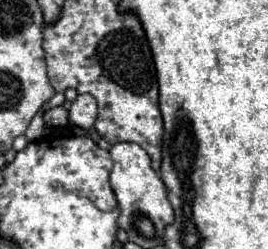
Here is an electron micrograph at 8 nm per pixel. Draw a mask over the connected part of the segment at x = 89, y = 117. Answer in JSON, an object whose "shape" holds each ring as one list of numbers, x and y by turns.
{"shape":[[79,94,77,100,69,108,69,122,79,128,93,128,93,122,97,118,97,102,91,94]]}

